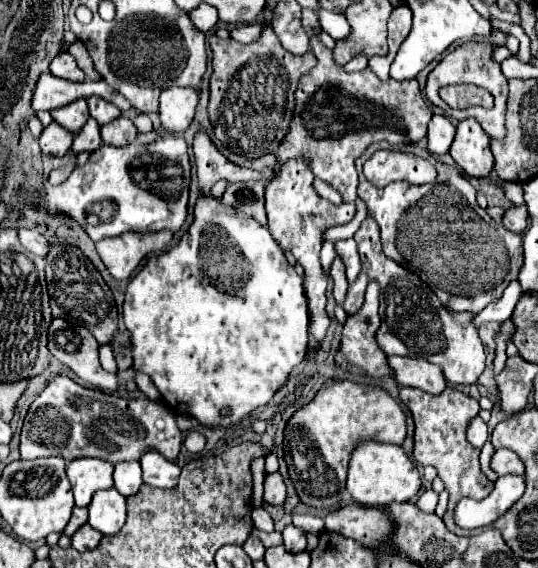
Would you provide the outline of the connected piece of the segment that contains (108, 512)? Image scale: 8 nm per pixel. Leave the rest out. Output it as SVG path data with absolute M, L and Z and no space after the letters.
M114 488L96 492L88 510L88 524L102 534L118 534L126 522L126 498Z

